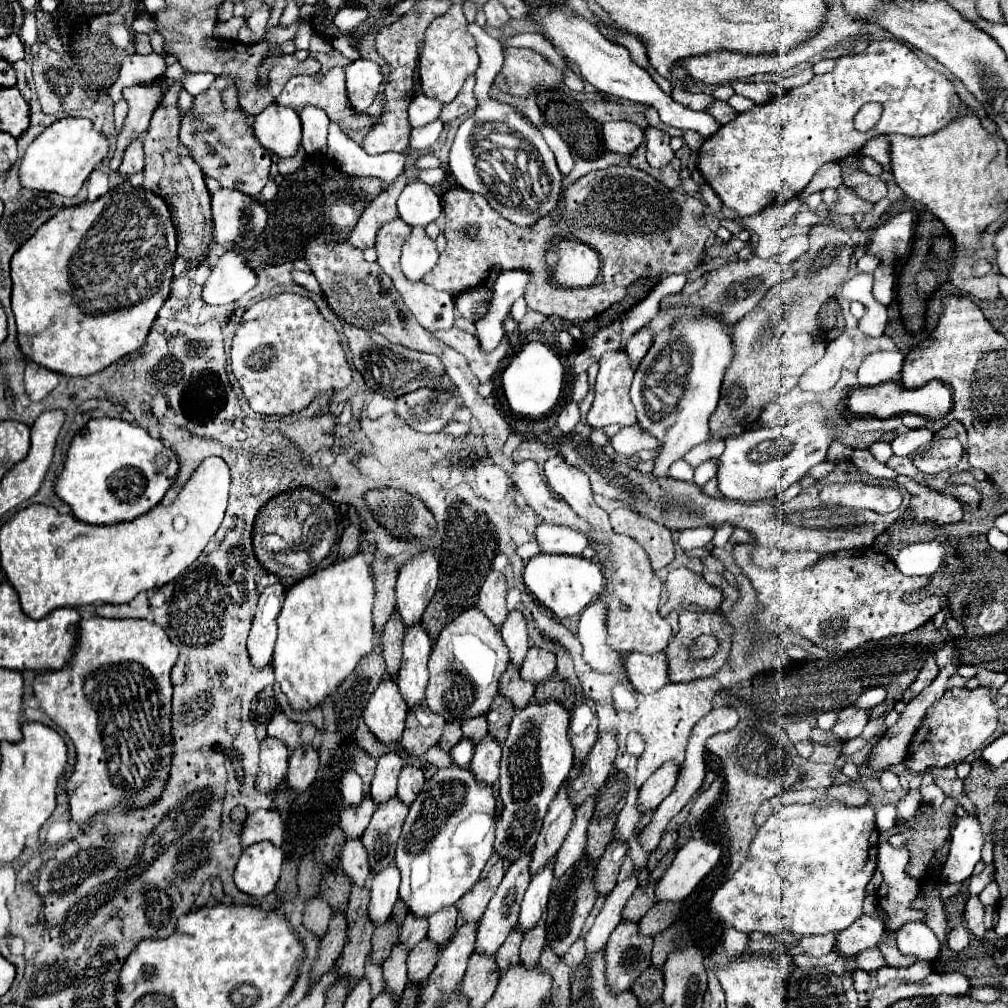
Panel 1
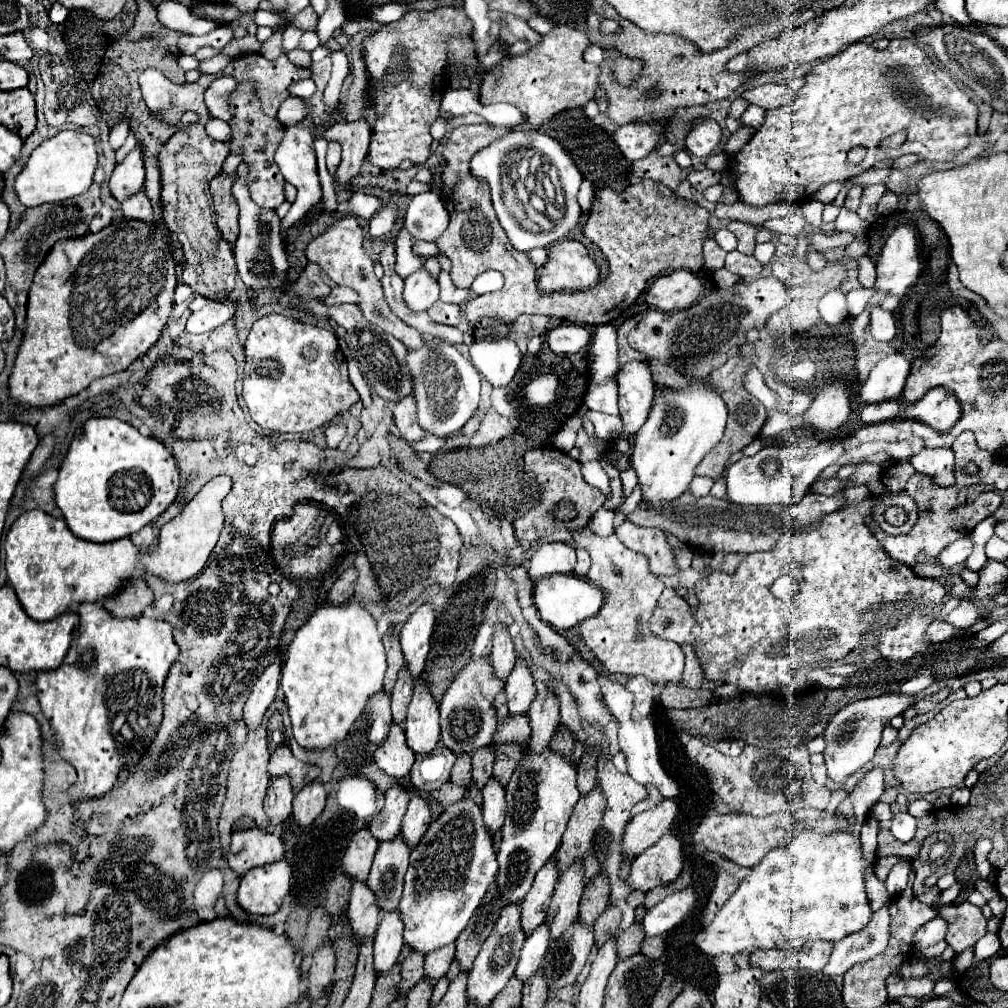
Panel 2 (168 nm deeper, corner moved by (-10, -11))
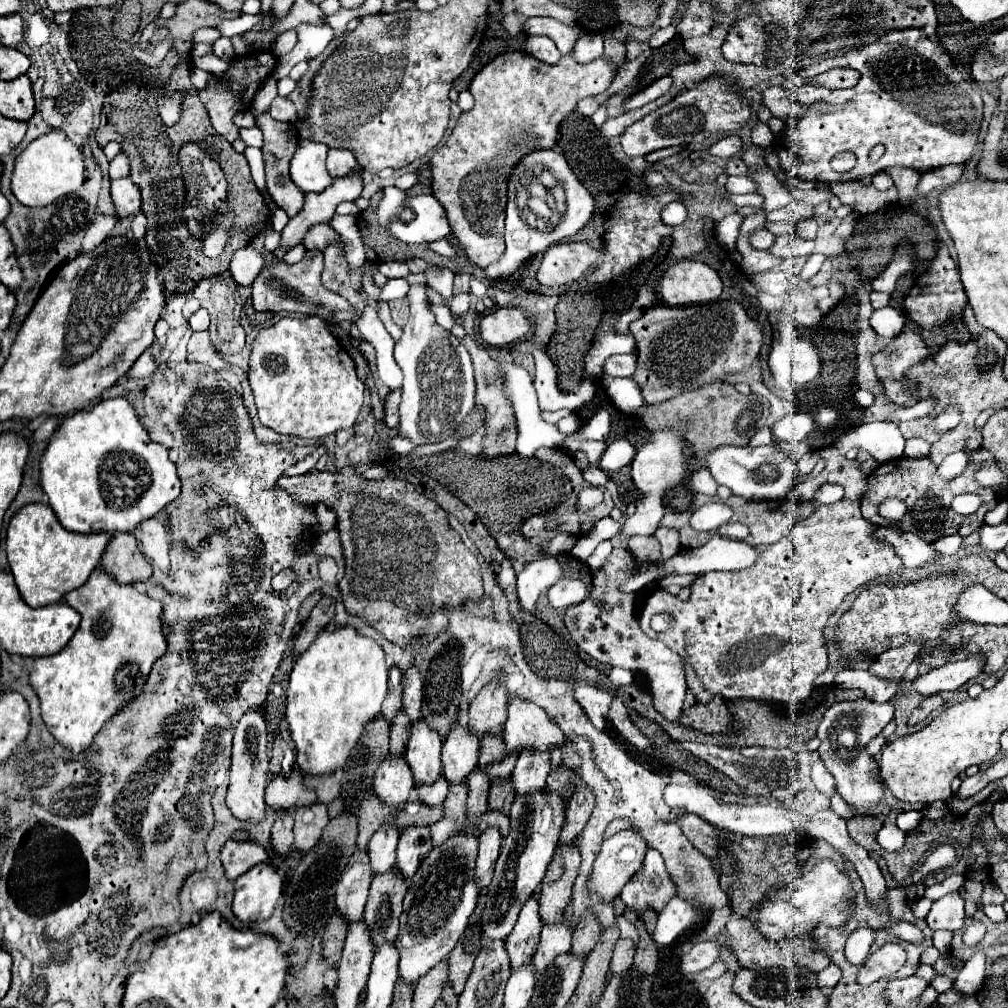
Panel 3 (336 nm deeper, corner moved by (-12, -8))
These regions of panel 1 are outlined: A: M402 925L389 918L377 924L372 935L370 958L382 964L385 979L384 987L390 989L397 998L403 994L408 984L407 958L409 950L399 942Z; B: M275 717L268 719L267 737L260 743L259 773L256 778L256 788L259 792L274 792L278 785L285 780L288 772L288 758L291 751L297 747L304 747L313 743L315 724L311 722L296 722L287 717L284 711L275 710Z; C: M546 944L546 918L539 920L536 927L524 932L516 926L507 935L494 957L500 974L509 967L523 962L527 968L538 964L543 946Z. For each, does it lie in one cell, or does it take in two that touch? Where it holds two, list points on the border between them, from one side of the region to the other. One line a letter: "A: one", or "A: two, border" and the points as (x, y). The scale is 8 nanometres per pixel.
A: two, border (398, 942), (391, 948), (390, 953), (381, 963)
B: two, border (268, 736), (276, 736), (289, 752)
C: two, border (524, 932), (519, 947), (520, 961)

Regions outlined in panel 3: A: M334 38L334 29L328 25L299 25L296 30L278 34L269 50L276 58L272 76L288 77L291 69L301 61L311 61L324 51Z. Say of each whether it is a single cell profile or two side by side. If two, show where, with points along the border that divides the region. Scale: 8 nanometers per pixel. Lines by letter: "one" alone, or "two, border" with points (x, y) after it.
A: two, border (296, 30), (296, 43), (288, 52), (276, 59)

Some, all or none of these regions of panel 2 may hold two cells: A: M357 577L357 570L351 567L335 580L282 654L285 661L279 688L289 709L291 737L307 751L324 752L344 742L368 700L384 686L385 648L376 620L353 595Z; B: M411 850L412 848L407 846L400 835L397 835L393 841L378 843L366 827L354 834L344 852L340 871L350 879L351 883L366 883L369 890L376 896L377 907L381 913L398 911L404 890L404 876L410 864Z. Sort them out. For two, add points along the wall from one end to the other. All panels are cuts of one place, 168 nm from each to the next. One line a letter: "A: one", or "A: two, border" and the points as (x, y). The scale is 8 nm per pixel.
A: two, border (353, 597), (339, 604), (323, 599)
B: two, border (379, 843), (373, 856), (366, 882)

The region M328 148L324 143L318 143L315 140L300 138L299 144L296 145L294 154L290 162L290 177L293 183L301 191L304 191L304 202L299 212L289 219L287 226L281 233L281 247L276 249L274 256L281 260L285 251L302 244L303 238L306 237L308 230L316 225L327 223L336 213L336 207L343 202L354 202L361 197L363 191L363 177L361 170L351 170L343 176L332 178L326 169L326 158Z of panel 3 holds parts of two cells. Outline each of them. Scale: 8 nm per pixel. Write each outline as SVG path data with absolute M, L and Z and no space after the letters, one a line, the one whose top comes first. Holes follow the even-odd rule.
M300 138L290 162L290 177L301 191L321 193L333 178L326 169L328 148L324 143Z
M351 170L343 176L333 178L333 183L321 191L321 193L304 192L304 202L299 212L295 216L289 219L287 226L283 228L281 233L281 247L276 249L274 256L276 259L281 260L285 251L294 247L294 245L302 244L303 238L306 237L308 230L316 225L327 223L329 224L330 219L336 213L336 207L343 202L354 202L358 197L361 197L361 191L363 191L363 177L361 177L361 170Z

